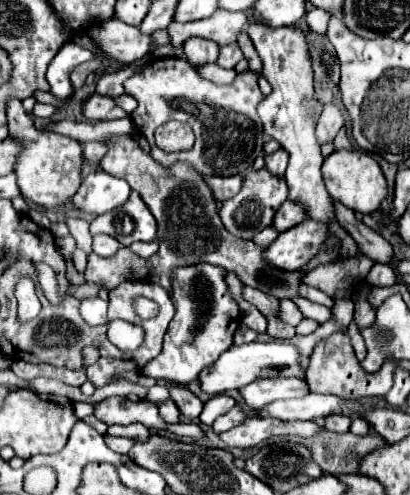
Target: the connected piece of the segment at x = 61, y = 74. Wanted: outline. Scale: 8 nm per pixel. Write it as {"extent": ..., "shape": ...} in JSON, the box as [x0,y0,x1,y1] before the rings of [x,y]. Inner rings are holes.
{"extent":[48,42,94,98],"shape":[[[66,42],[60,52],[56,54],[56,58],[52,60],[52,64],[48,66],[48,82],[50,82],[50,92],[58,98],[64,96],[72,96],[74,94],[74,86],[70,82],[70,74],[74,72],[74,68],[86,60],[94,58],[94,54],[82,46],[78,46],[76,42]]]}

